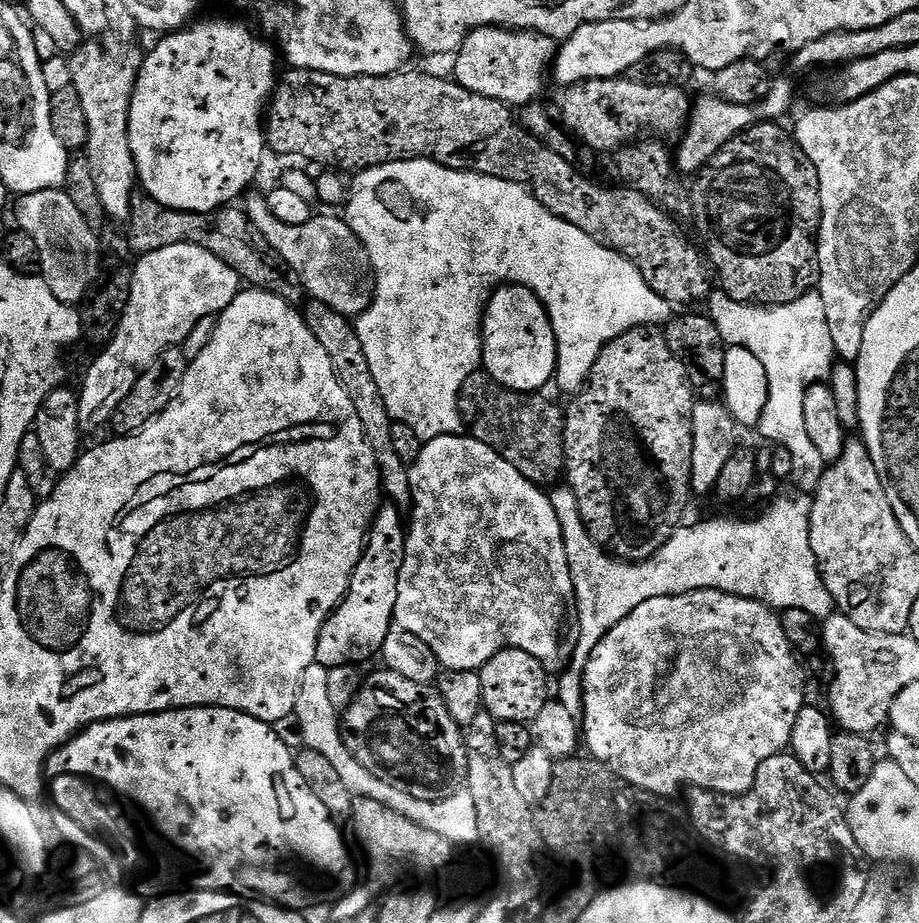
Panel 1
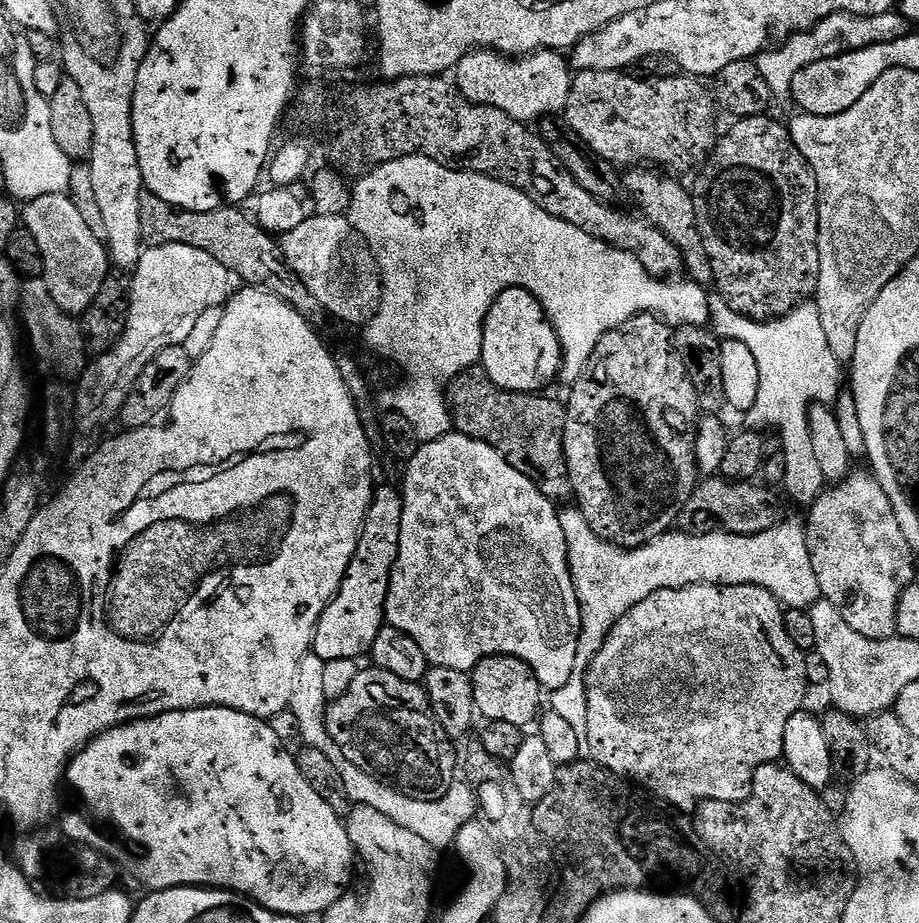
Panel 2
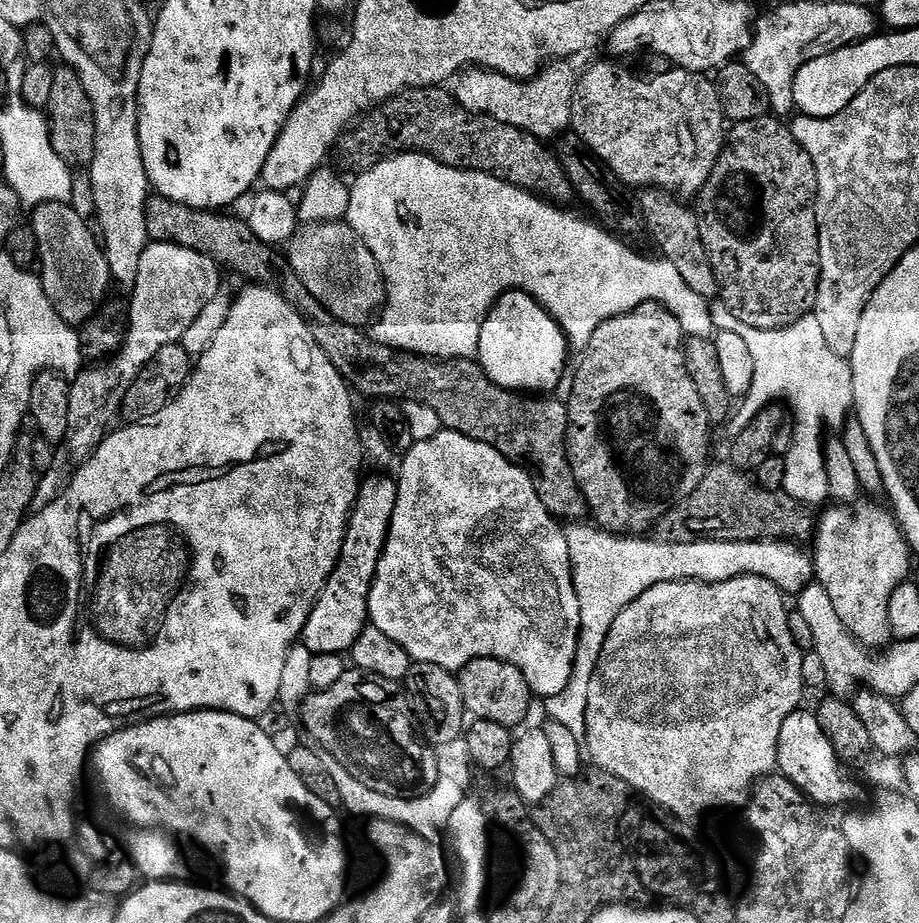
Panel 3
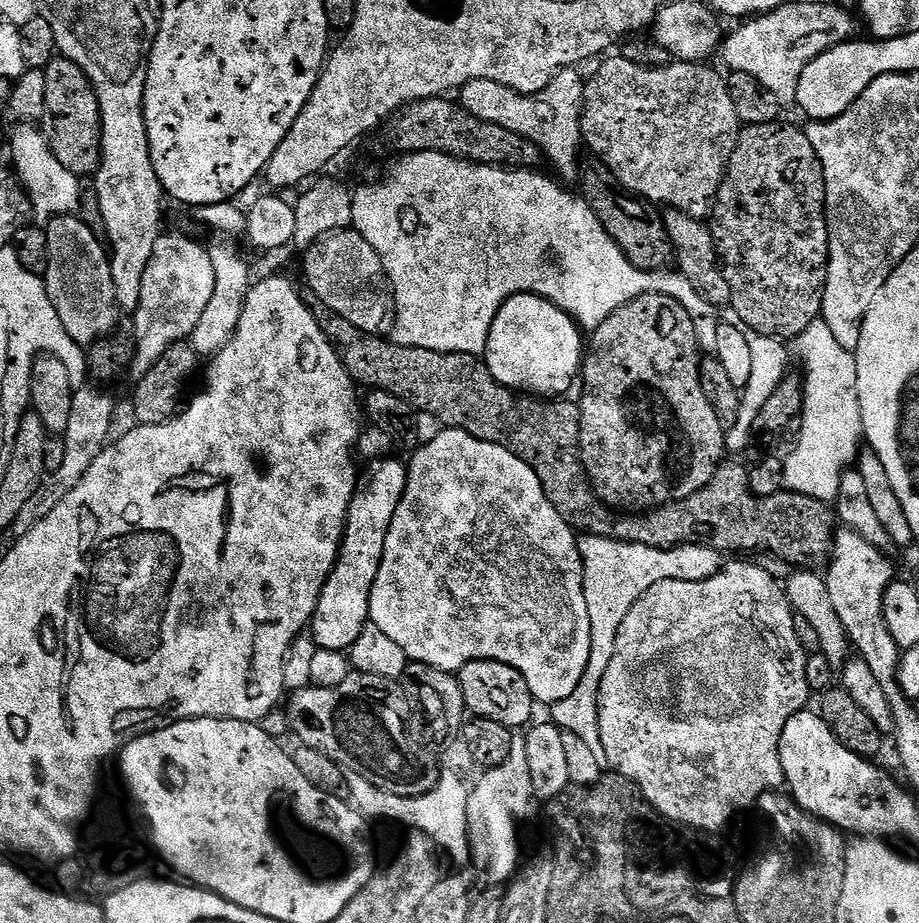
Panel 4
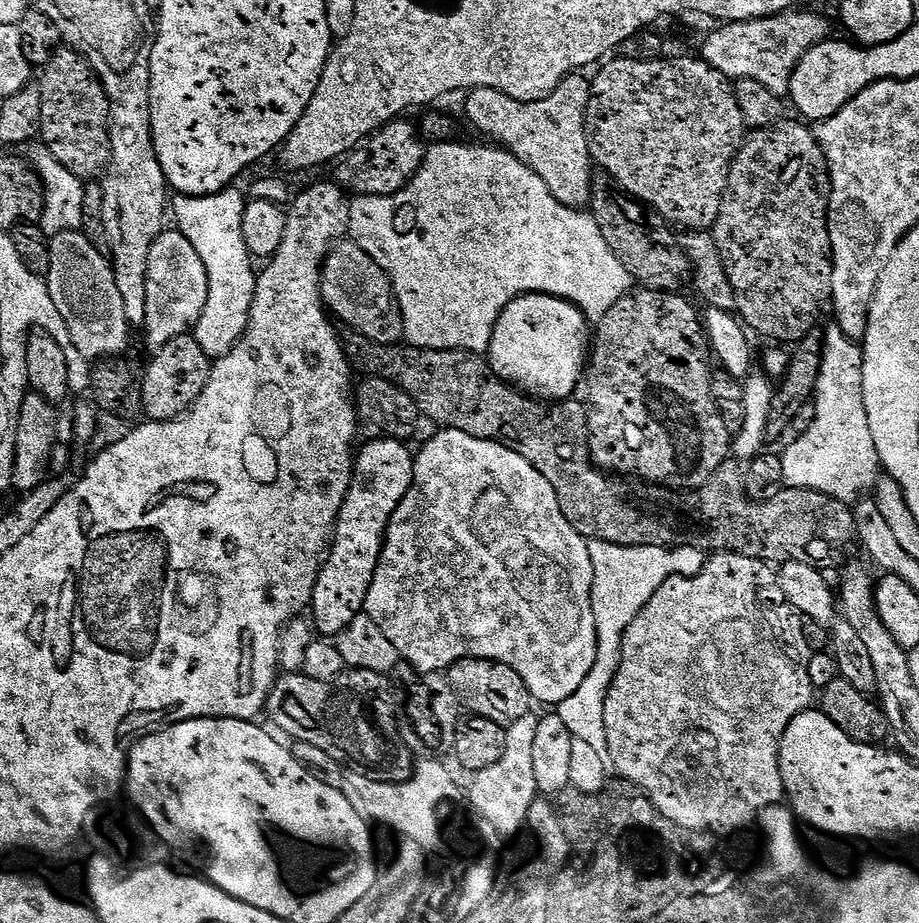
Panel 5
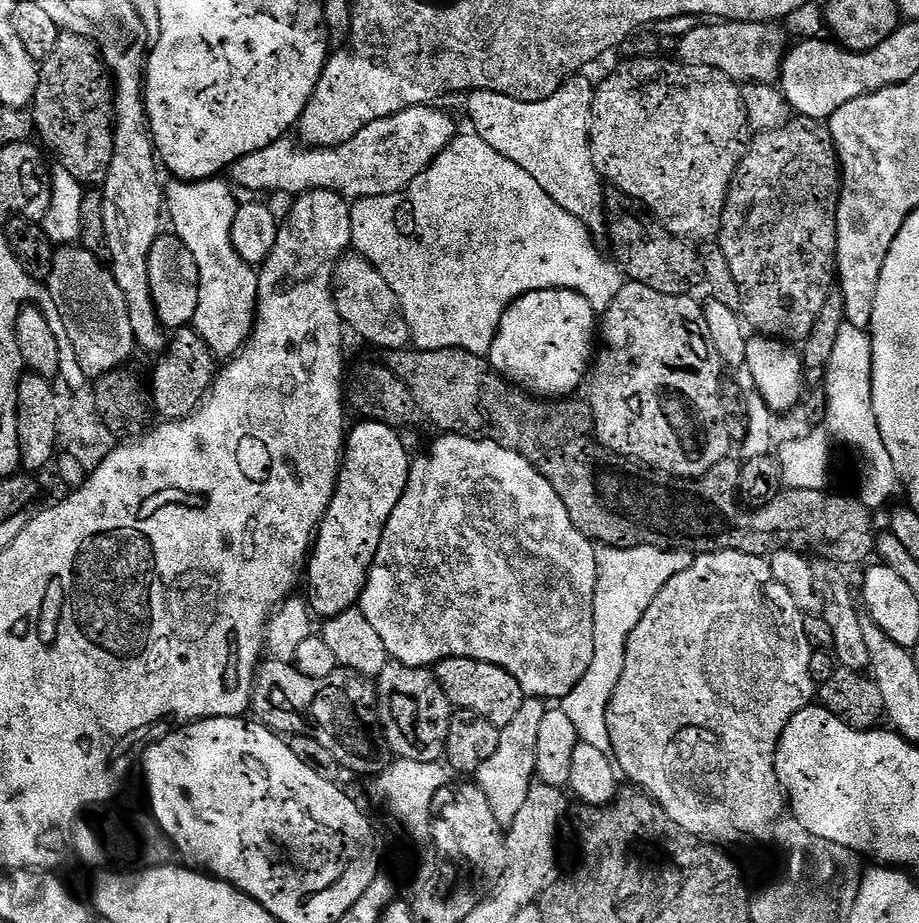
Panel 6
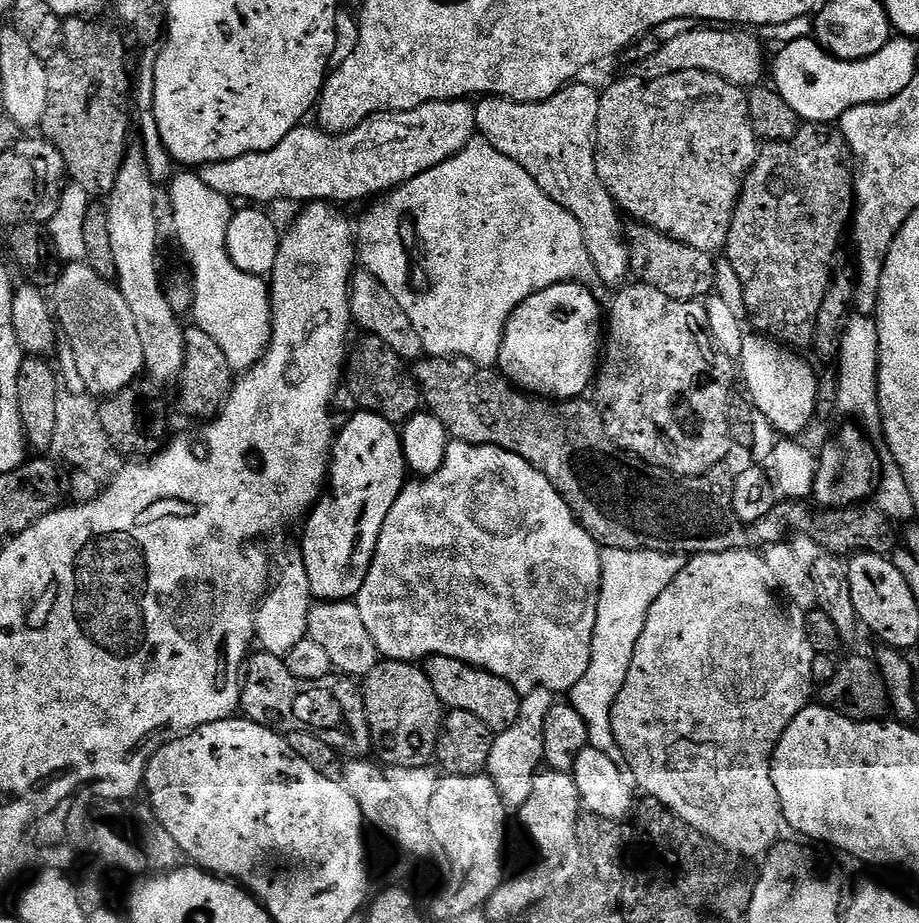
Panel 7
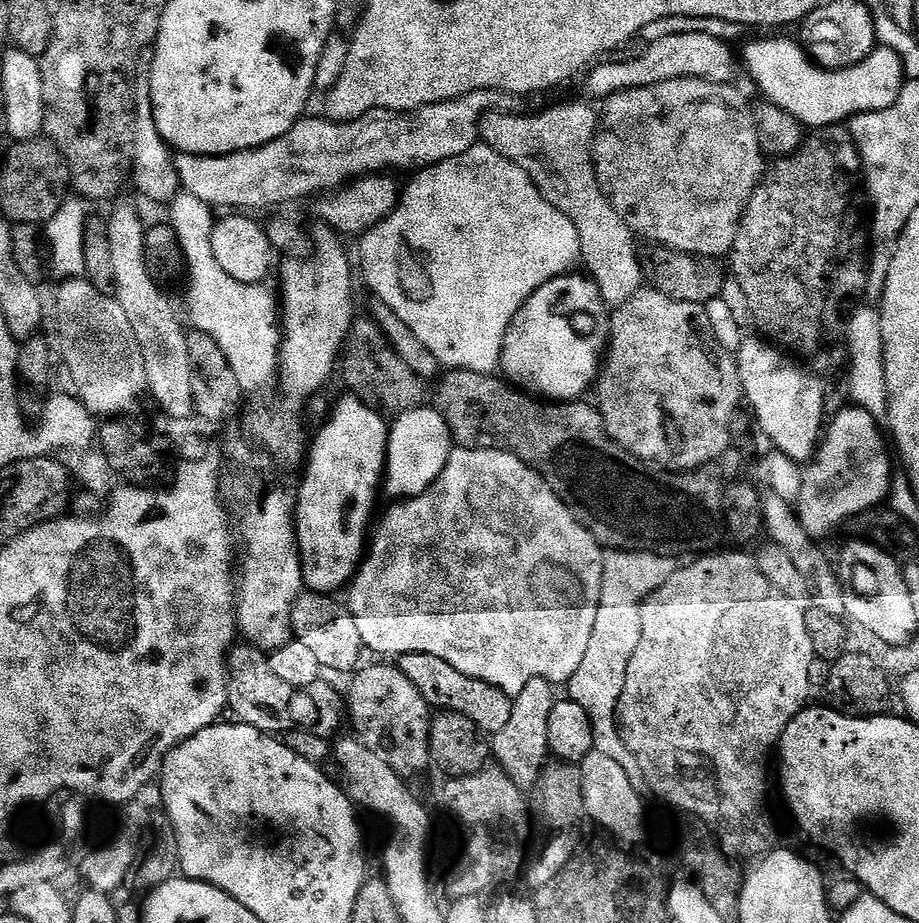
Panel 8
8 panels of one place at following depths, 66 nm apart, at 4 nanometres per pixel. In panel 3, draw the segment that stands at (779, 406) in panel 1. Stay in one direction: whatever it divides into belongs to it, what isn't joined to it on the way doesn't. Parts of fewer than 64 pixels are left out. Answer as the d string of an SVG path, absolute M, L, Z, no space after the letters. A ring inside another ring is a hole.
M716 302L712 304L712 322L719 331L733 332L746 341L746 346L752 348L757 369L762 370L762 380L788 399L786 404L794 424L796 420L796 429L792 432L792 445L784 456L786 482L782 491L809 506L827 505L830 497L824 461L824 424L828 428L843 429L853 411L851 363L826 346L822 326L818 326L814 314L803 316L788 328L767 332L738 322L723 302Z

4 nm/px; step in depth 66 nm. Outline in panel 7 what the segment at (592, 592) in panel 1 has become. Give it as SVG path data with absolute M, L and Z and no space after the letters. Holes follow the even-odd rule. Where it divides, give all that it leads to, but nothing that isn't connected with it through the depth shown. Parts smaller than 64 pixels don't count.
M605 548L600 553L600 601L592 639L592 657L586 674L582 674L581 680L572 688L570 703L586 724L589 745L602 750L602 754L615 764L623 765L624 755L614 738L612 707L622 690L622 682L626 682L630 658L634 656L634 646L638 644L642 626L646 626L650 606L654 606L658 594L678 578L685 563L685 557L675 552Z

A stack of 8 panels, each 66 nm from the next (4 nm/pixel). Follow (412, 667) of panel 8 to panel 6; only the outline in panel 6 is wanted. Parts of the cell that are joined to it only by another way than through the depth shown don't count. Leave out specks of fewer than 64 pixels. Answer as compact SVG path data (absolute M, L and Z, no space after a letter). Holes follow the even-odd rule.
M451 656L440 660L434 665L438 686L446 694L446 698L452 703L453 709L465 708L490 722L494 722L497 728L504 728L518 715L525 702L522 686L518 686L518 678L490 662L471 660L461 656Z

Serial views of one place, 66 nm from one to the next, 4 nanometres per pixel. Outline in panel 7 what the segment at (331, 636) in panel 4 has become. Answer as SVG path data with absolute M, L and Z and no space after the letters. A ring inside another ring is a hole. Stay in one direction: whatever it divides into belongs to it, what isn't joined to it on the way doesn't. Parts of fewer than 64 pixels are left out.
M360 410L355 414L357 416L352 416L345 422L341 432L339 429L335 433L326 491L303 521L304 541L298 544L304 555L310 590L320 602L352 600L360 593L362 582L366 582L366 574L376 553L378 538L382 534L382 522L386 522L386 514L390 514L394 502L398 502L398 494L406 483L404 445L397 425L373 412Z

